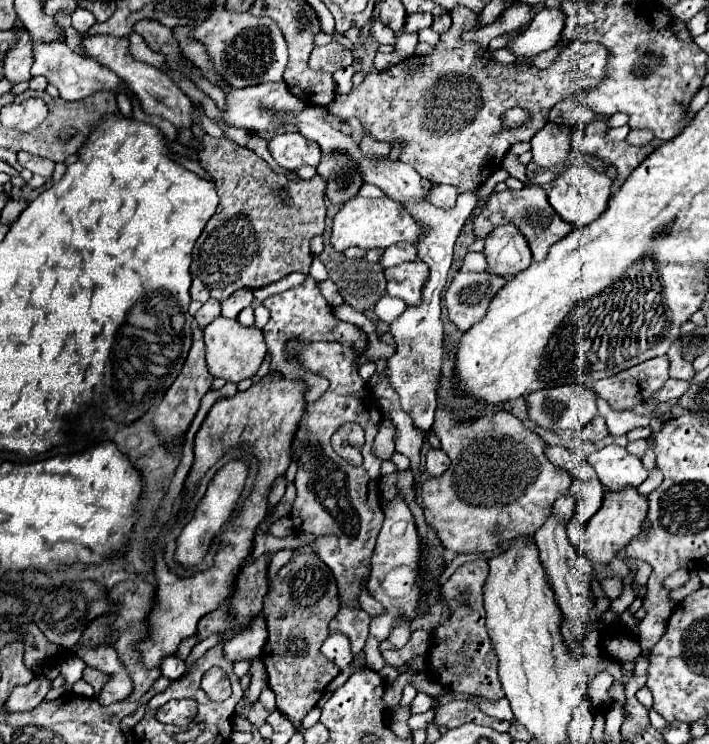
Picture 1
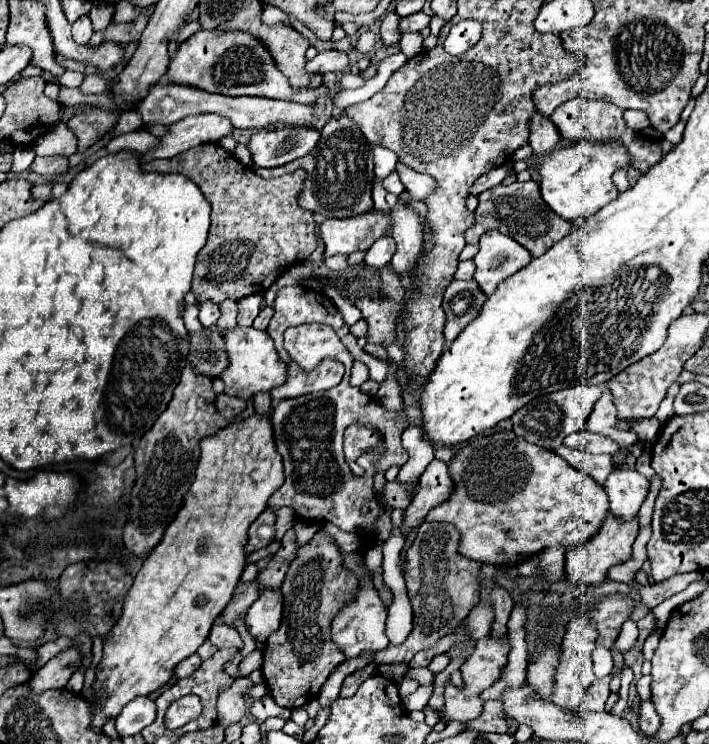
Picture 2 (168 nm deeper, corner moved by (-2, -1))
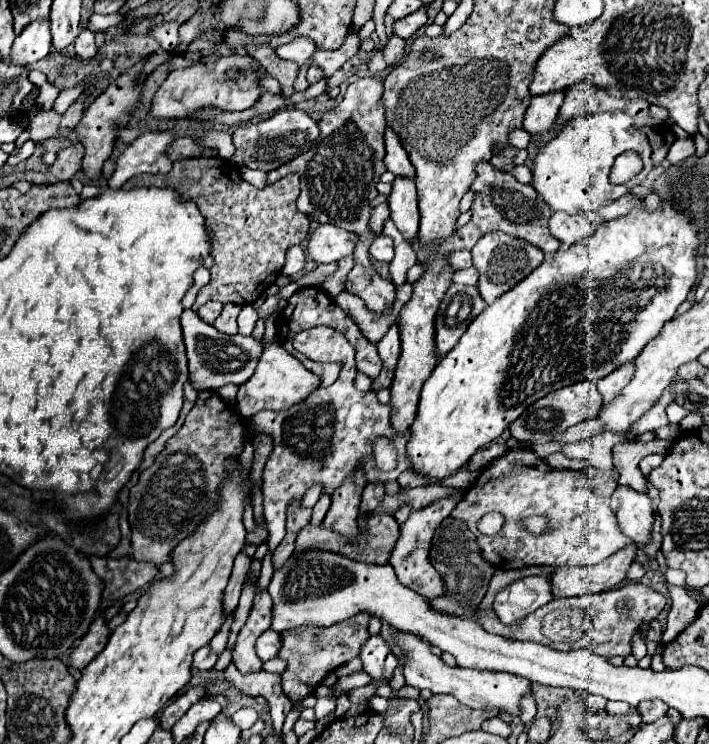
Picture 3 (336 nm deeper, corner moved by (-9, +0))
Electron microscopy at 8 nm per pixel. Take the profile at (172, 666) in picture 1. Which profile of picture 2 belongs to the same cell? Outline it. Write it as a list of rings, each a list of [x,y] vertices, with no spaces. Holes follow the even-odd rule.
[[[191,655],[191,657],[187,657],[187,659],[183,659],[177,667],[175,667],[175,677],[189,677],[197,667],[201,665],[201,659],[197,657],[197,655]]]

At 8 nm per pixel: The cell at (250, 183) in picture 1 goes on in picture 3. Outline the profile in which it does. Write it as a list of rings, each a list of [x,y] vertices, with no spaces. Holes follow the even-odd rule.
[[[186,158],[186,160],[178,160],[174,162],[172,170],[166,176],[152,176],[152,174],[140,174],[132,180],[128,180],[122,190],[132,190],[136,186],[156,186],[156,188],[172,188],[180,194],[180,198],[184,202],[192,200],[196,202],[196,206],[200,208],[202,216],[206,218],[206,228],[210,232],[210,256],[214,258],[214,266],[210,268],[210,282],[200,288],[196,302],[192,306],[192,310],[196,312],[202,304],[210,302],[210,300],[218,300],[222,304],[238,304],[238,306],[246,306],[256,302],[270,284],[276,282],[282,266],[284,266],[284,256],[286,250],[294,244],[300,244],[304,238],[308,238],[308,230],[310,230],[310,220],[308,216],[304,216],[302,212],[298,212],[296,208],[296,200],[298,200],[298,184],[300,184],[300,176],[298,174],[288,174],[284,180],[278,180],[274,184],[270,184],[264,190],[256,190],[254,186],[246,184],[240,178],[240,172],[234,164],[230,164],[228,160],[222,158]]]

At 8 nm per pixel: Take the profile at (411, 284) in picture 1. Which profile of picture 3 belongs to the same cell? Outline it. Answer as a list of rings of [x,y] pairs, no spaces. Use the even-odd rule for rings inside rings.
[[[398,176],[392,182],[392,192],[388,196],[388,206],[396,228],[408,240],[414,238],[420,226],[420,210],[418,210],[418,194],[412,178]]]

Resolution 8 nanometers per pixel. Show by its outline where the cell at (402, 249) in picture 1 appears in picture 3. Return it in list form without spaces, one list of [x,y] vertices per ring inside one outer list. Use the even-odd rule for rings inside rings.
[[[378,236],[372,244],[370,244],[370,254],[376,258],[376,260],[384,260],[384,262],[390,262],[394,258],[394,246],[392,246],[392,238],[388,236]]]

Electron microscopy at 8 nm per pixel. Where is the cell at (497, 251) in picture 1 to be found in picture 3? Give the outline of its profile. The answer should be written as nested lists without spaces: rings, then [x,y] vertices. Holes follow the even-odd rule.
[[[504,232],[486,234],[480,242],[476,242],[476,246],[470,252],[472,252],[474,266],[480,272],[478,290],[486,304],[492,304],[504,292],[512,290],[520,280],[524,280],[524,276],[528,276],[532,270],[536,270],[544,260],[544,252],[540,248],[536,248],[534,244],[528,244],[520,238],[512,238]]]

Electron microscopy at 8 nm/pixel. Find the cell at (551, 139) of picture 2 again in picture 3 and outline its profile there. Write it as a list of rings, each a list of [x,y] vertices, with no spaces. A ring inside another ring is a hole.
[[[548,92],[532,98],[528,114],[524,116],[524,128],[532,134],[548,130],[562,106],[562,96],[562,92]]]

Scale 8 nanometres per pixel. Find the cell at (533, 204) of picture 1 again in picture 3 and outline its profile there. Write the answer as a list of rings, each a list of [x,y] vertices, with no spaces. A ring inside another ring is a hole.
[[[488,162],[476,164],[476,180],[470,184],[470,190],[474,192],[474,202],[472,202],[472,218],[466,226],[458,228],[452,238],[444,242],[432,242],[432,244],[422,244],[414,242],[412,248],[416,252],[418,264],[424,264],[430,256],[434,254],[452,254],[456,250],[470,250],[484,234],[502,230],[514,238],[522,238],[534,246],[538,246],[546,254],[554,254],[560,248],[560,242],[550,234],[548,230],[548,220],[552,216],[552,210],[548,204],[540,198],[540,194],[532,188],[532,184],[520,184],[512,174],[496,170]]]

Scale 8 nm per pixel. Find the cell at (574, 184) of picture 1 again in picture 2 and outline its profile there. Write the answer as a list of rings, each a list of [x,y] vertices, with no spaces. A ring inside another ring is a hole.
[[[579,141],[571,147],[557,149],[541,165],[541,197],[559,217],[567,221],[575,221],[577,217],[587,219],[607,205],[615,195],[619,195],[611,175],[615,169],[625,169],[627,165],[629,155],[621,145],[593,145],[589,141]]]

